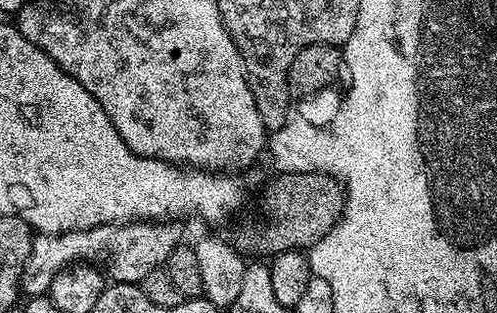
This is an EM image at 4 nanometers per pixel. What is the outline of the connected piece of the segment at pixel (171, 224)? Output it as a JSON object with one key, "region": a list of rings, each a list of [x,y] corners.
{"region":[[[176,221],[123,222],[111,226],[96,226],[90,230],[62,230],[60,234],[37,234],[29,259],[21,273],[20,289],[26,295],[44,295],[56,274],[65,266],[86,261],[99,264],[100,269],[113,282],[140,284],[147,272],[164,267],[171,252],[182,241],[181,230]]]}

